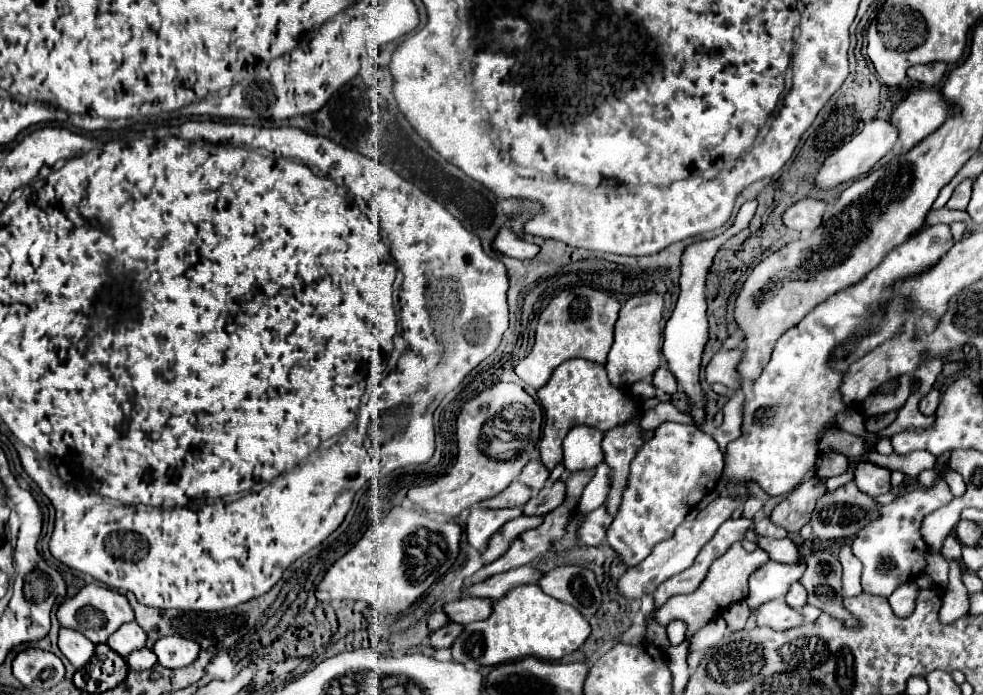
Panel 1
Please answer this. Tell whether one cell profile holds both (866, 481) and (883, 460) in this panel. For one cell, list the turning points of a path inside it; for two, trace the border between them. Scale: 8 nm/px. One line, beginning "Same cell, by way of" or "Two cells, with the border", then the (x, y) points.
Two cells, with the border (852, 465), (857, 465), (861, 461), (869, 461), (870, 463), (887, 467), (887, 469), (892, 471)

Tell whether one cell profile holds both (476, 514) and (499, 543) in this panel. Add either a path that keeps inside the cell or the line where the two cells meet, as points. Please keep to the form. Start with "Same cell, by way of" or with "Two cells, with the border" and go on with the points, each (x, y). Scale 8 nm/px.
Two cells, with the border (482, 552), (487, 548), (489, 539), (497, 531), (500, 531), (501, 527), (505, 526), (505, 523), (520, 517), (522, 514)

